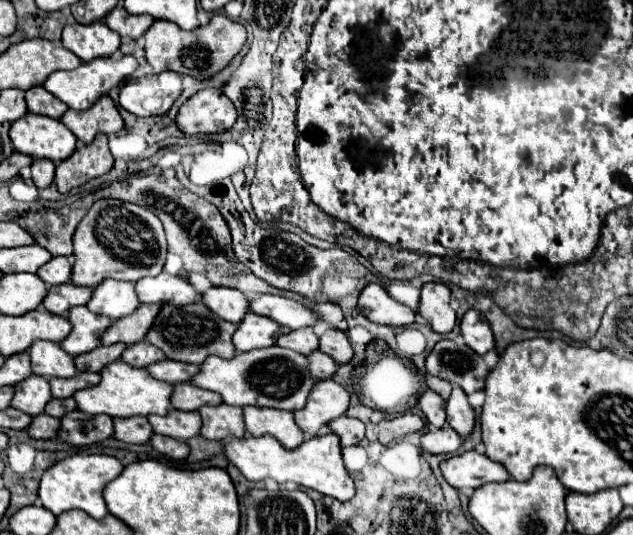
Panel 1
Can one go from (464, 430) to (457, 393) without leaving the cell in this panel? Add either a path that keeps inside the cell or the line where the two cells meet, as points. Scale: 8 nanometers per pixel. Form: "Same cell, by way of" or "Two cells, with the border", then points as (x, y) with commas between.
Same cell, by way of (459, 422)

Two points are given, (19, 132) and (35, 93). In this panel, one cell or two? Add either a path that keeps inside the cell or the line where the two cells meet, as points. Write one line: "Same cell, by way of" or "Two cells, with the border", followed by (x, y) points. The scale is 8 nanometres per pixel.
Two cells, with the border (29, 112), (38, 115), (47, 115), (49, 118), (60, 120)

